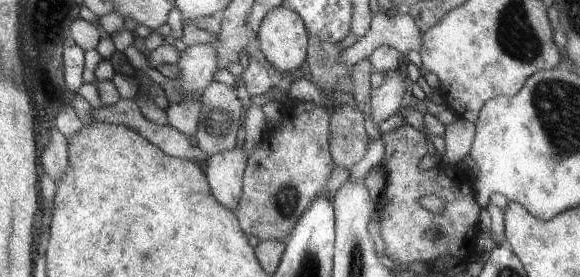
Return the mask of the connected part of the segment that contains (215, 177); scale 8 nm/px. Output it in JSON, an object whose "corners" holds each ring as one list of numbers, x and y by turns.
{"corners":[[244,146,216,153,202,163,210,192,218,204,231,210,242,194,242,175,246,166]]}

